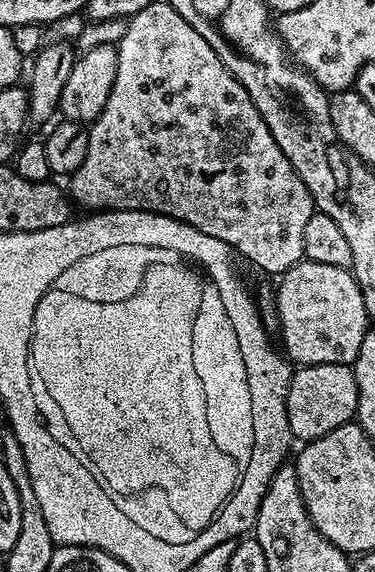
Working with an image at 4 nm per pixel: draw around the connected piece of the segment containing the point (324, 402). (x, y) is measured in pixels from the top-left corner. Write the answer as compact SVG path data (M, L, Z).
M323 364L296 369L290 380L289 396L286 397L292 437L306 444L343 426L355 415L357 396L357 384L351 366Z

